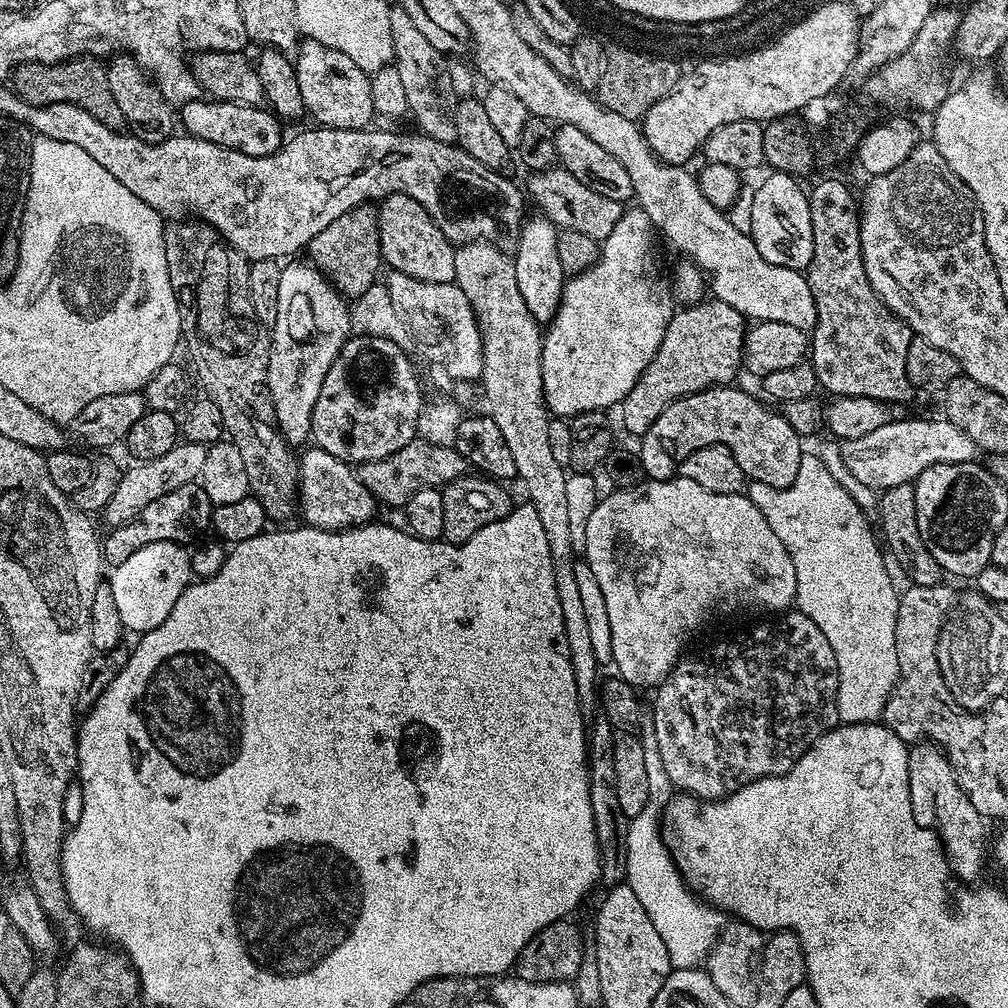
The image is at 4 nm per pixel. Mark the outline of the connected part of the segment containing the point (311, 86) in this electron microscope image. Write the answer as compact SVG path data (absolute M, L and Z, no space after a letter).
M305 39L295 49L294 63L298 74L298 90L302 90L304 111L313 116L317 125L325 128L354 130L368 128L377 115L371 97L371 79L342 50L322 46L322 42Z

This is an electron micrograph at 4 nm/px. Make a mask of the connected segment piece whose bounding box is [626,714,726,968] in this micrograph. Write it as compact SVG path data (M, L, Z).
M641 715L638 735L646 750L646 778L650 778L650 798L642 814L633 816L628 821L626 882L630 890L634 890L638 902L646 906L646 914L650 914L654 930L658 930L662 942L666 942L666 950L670 954L673 968L694 968L707 961L712 947L716 945L716 939L720 937L720 931L726 925L726 916L720 909L705 903L688 887L683 874L664 845L662 813L668 801L672 799L674 789L666 770L662 770L662 754L658 754L658 738L654 734L651 715Z

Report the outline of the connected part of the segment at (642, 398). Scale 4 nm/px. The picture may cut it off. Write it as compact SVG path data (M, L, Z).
M712 298L673 311L650 366L642 370L638 382L619 405L625 430L633 438L644 436L654 418L674 401L713 386L731 385L735 381L732 379L736 376L736 367L739 369L742 364L745 335L745 317L721 300Z

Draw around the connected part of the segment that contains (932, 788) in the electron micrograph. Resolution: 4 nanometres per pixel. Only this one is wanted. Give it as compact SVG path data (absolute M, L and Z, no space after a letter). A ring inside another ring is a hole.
M916 742L911 745L908 753L908 785L914 822L938 833L944 853L948 855L952 875L957 880L976 882L984 868L984 843L988 840L984 816L956 781L956 769L941 748L931 742Z

